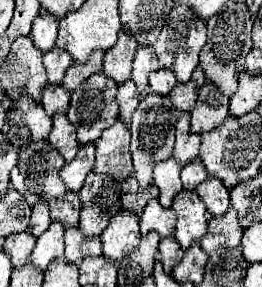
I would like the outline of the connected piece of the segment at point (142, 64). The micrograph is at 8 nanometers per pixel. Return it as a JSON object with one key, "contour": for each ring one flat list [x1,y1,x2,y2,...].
{"contour":[[149,45,139,47,135,51,135,59,133,59,133,81,135,81,135,85,137,85,137,89,141,93,147,87,147,79,149,79,149,73,153,69,159,69,159,61,157,61,155,49,149,47]]}

